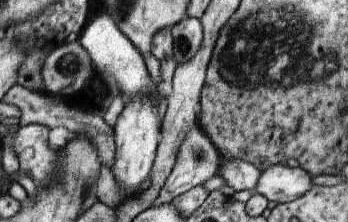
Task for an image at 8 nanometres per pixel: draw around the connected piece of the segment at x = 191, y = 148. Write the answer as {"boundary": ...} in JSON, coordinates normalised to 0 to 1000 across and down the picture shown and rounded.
{"boundary":[[[569,545],[534,599],[511,671],[497,761],[489,793],[477,806],[457,887],[445,901],[448,928],[463,919],[494,914],[497,901],[532,869],[537,856],[569,833],[583,833],[592,811],[624,793],[638,748],[641,707],[618,662],[618,649],[601,626],[601,613],[575,577]]]}

